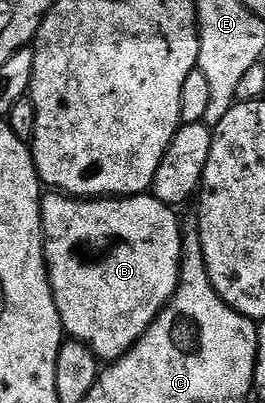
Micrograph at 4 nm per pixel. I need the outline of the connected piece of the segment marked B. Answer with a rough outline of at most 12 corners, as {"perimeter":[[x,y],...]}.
{"perimeter":[[152,194],[42,197],[67,337],[129,352],[178,289]]}

